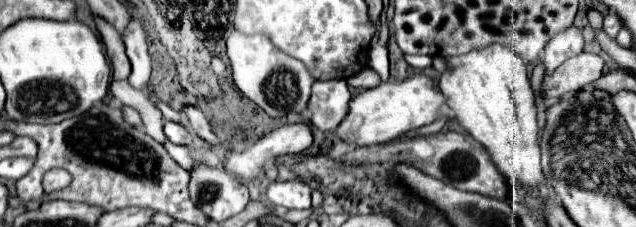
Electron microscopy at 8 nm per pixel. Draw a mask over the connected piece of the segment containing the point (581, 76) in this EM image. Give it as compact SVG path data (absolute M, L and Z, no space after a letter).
M581 52L565 60L551 76L543 78L545 100L589 86L591 82L603 76L603 66L605 60L599 54L591 54L591 52Z

